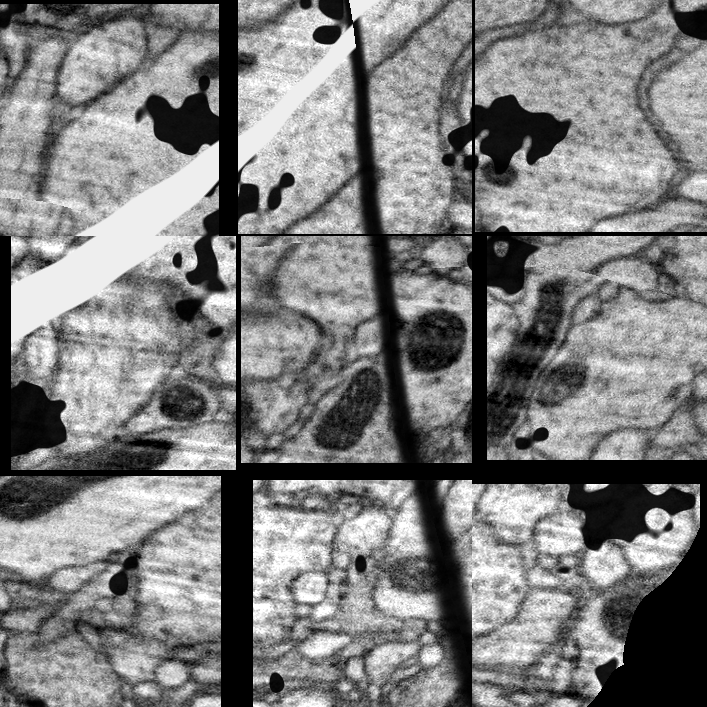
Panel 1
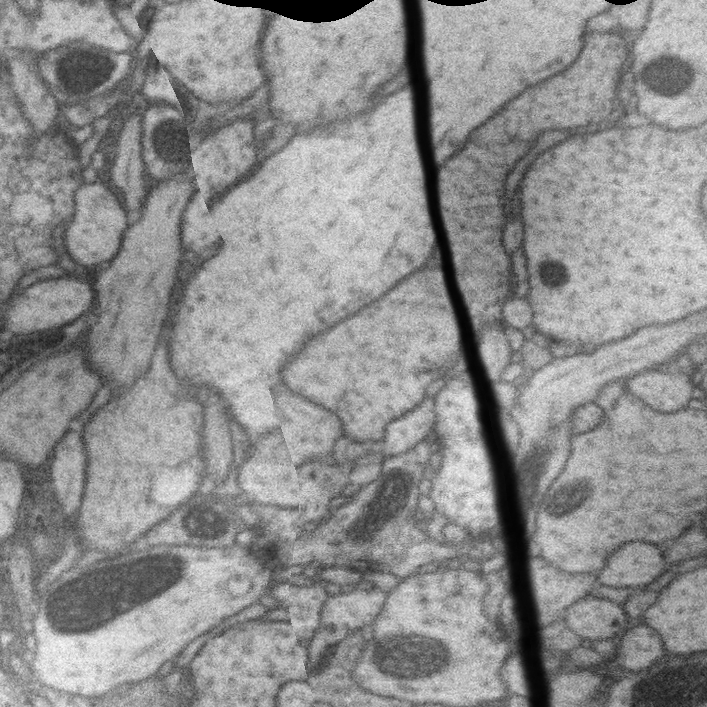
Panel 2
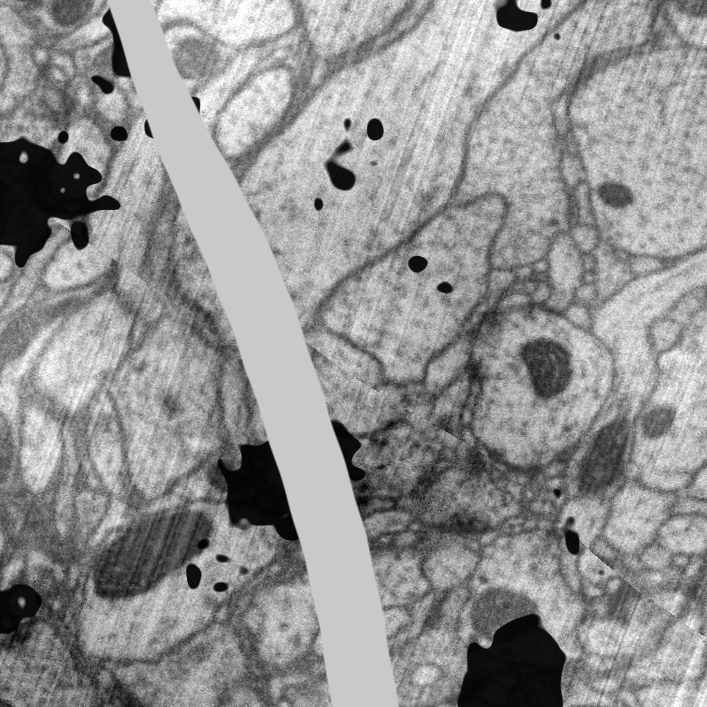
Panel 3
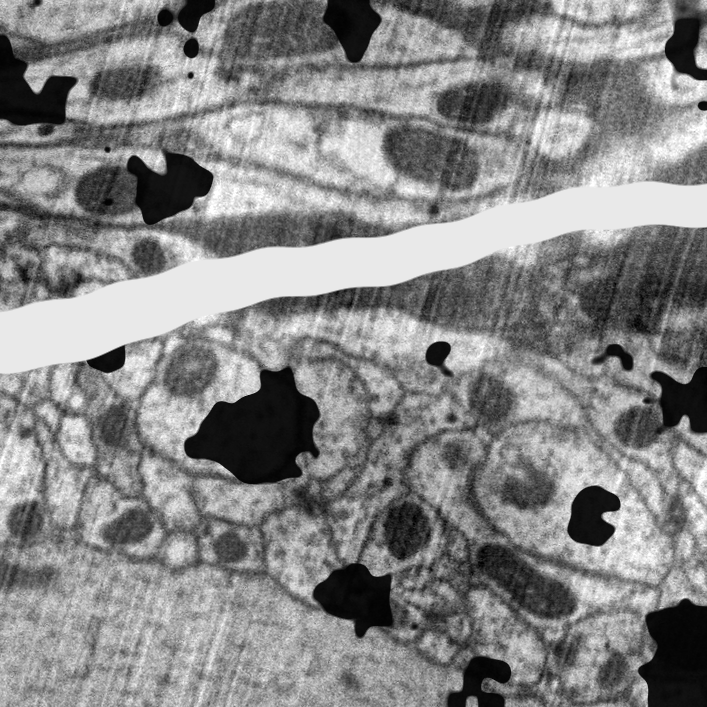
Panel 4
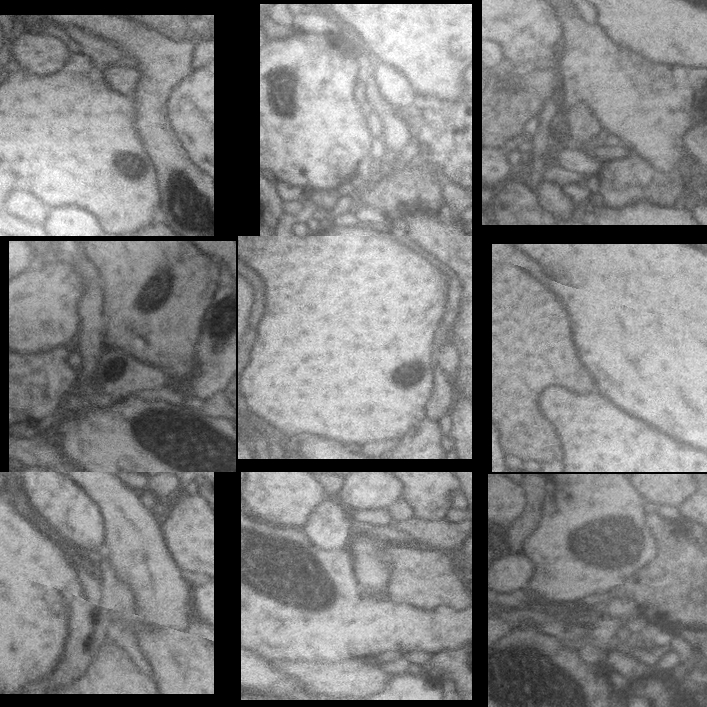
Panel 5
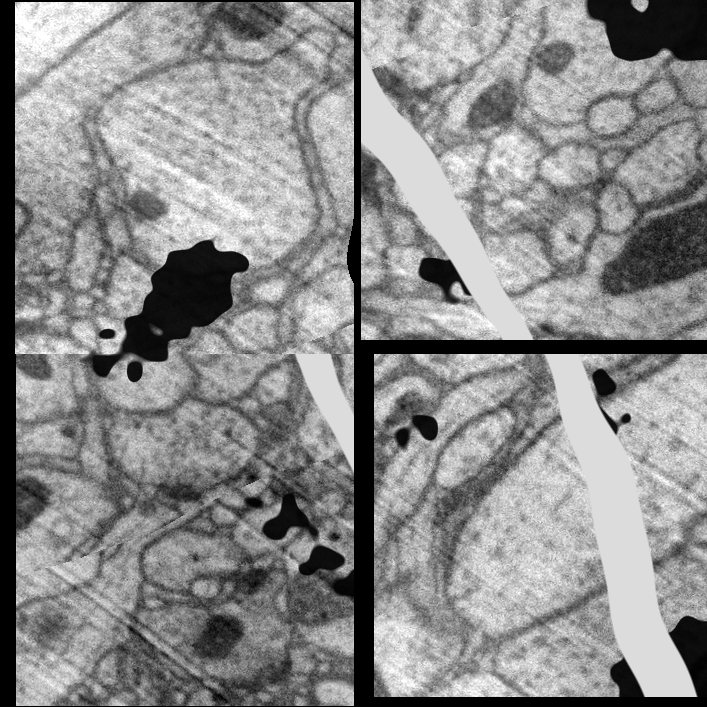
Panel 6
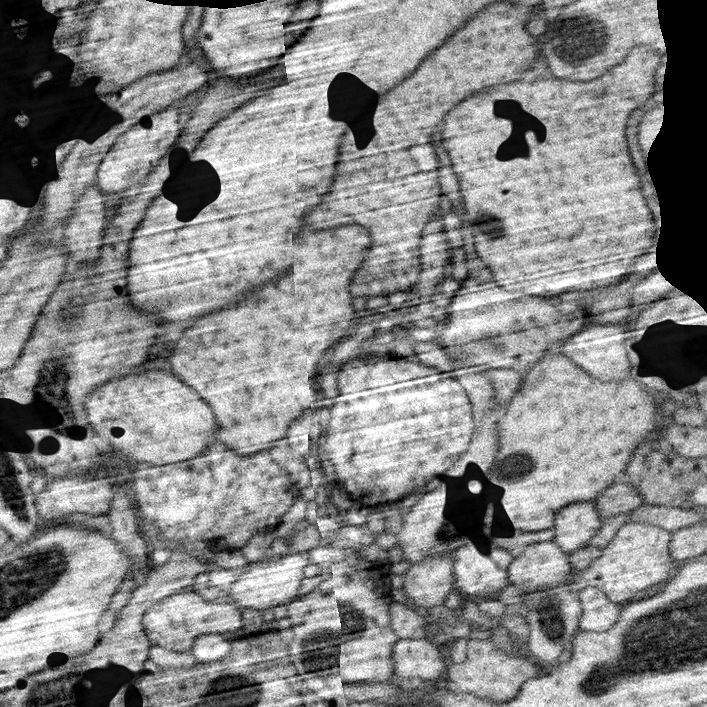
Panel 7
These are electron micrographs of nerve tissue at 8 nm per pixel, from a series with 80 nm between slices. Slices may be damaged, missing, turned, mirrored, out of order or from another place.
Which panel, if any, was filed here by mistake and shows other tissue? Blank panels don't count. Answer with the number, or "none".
4

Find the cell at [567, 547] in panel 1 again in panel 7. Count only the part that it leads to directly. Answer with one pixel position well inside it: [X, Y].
[542, 564]

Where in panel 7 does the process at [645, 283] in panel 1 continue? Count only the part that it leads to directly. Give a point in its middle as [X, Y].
[600, 349]

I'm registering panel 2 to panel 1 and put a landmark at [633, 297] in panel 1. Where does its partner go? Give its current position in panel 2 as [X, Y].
[640, 406]

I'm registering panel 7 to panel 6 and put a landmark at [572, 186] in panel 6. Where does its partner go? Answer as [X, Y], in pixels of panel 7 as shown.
[551, 588]

